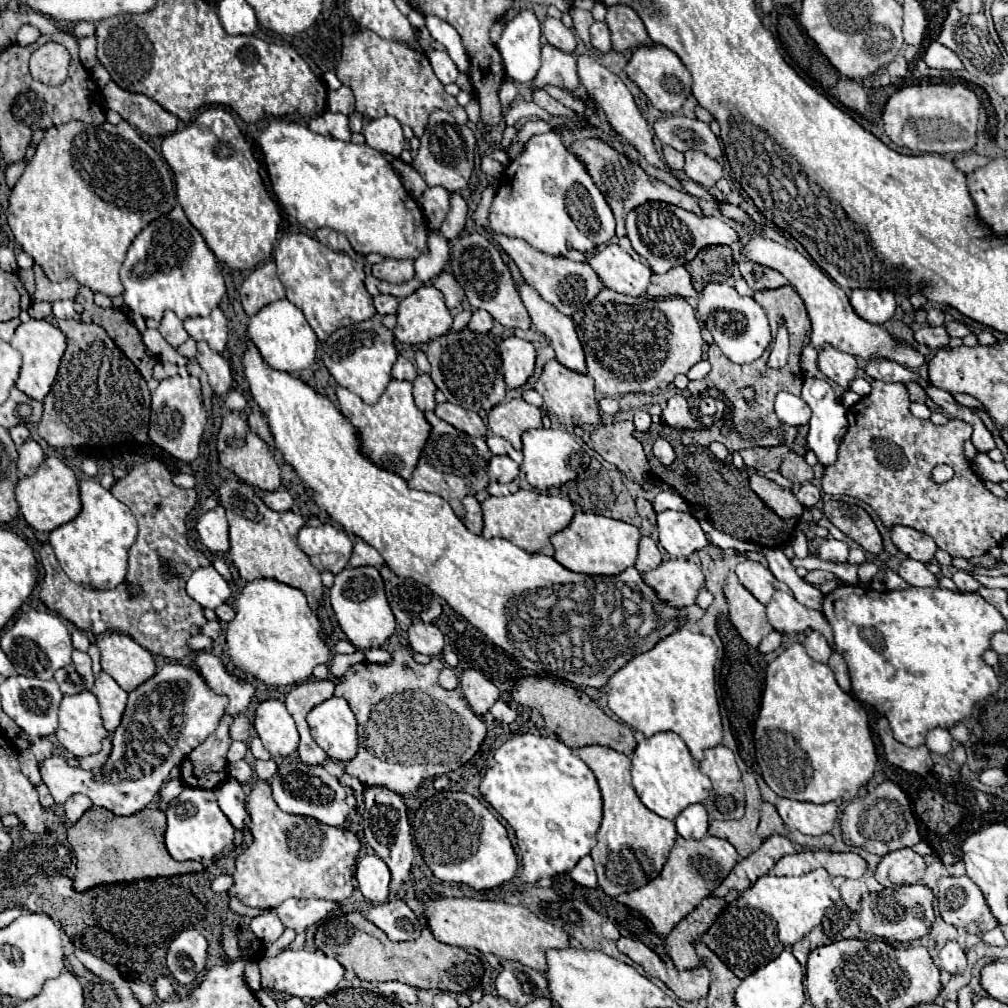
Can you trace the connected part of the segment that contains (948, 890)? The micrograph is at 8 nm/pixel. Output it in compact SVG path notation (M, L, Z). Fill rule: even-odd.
M941 877L937 889L939 913L945 923L973 935L981 935L997 927L981 889L969 877Z

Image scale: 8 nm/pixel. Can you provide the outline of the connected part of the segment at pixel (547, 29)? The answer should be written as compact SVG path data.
M545 17L543 21L543 33L547 37L547 41L565 51L565 53L573 53L575 51L575 35L571 33L571 29L567 29L561 19L553 19L553 17Z

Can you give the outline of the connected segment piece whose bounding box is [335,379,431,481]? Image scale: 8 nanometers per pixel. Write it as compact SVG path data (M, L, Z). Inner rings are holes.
M391 379L389 387L385 389L385 393L375 405L363 403L355 393L351 393L345 387L337 387L335 393L337 393L341 413L361 431L363 451L369 455L369 459L377 463L379 467L387 471L395 471L403 479L409 481L419 461L419 455L423 451L423 445L427 443L427 437L431 433L431 425L425 419L423 411L415 409L413 395L411 395L411 383Z

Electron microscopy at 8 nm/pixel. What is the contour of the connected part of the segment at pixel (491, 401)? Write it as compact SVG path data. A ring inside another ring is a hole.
M471 329L449 331L427 343L427 359L431 363L431 379L449 403L461 405L469 411L489 411L503 401L507 385L503 381L501 357L497 343L487 333L475 333Z

